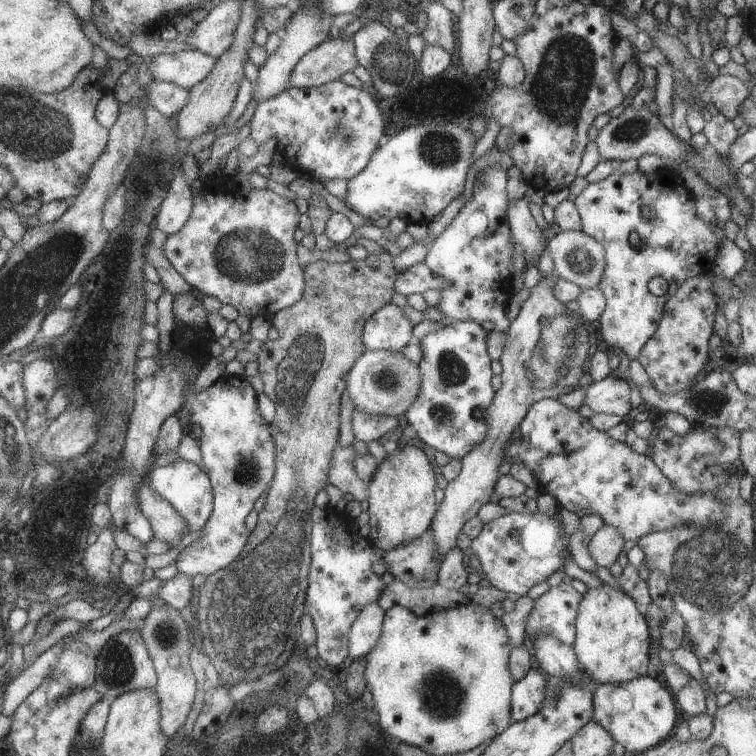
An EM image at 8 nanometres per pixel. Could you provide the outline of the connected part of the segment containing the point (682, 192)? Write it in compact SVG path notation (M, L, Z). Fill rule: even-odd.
M667 167L653 174L641 174L638 170L620 174L615 170L605 179L589 183L573 200L580 218L580 230L597 240L605 253L604 269L597 286L605 297L605 308L598 318L601 337L610 350L619 349L629 360L637 360L639 350L657 330L663 305L675 294L679 285L697 274L707 273L703 268L711 264L715 247L723 240L720 228L703 222L697 216L694 201L680 175L672 174ZM641 206L651 210L651 220L641 218ZM653 276L661 276L667 282L667 290L661 296L654 296L647 289L647 282Z

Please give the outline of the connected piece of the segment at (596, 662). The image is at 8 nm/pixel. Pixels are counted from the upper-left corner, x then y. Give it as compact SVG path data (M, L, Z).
M601 584L597 588L588 588L582 594L576 614L576 633L572 647L576 659L583 670L598 684L623 684L637 677L647 675L647 652L653 632L648 630L643 615L639 612L639 606L623 590L618 591L607 584Z

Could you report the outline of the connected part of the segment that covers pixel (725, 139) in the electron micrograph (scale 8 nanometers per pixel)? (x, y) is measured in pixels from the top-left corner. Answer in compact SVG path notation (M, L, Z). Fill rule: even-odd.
M713 111L711 118L704 121L704 127L702 133L705 135L709 145L715 148L715 152L723 158L725 164L729 164L727 160L727 146L733 144L733 140L737 138L737 129L733 126L731 120L729 120L723 114Z

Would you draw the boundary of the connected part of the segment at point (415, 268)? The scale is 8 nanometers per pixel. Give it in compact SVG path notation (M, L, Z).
M415 263L406 268L405 272L395 275L393 282L394 291L405 297L413 293L421 294L428 289L440 291L449 284L449 282L445 283L443 278L435 276L425 263Z

